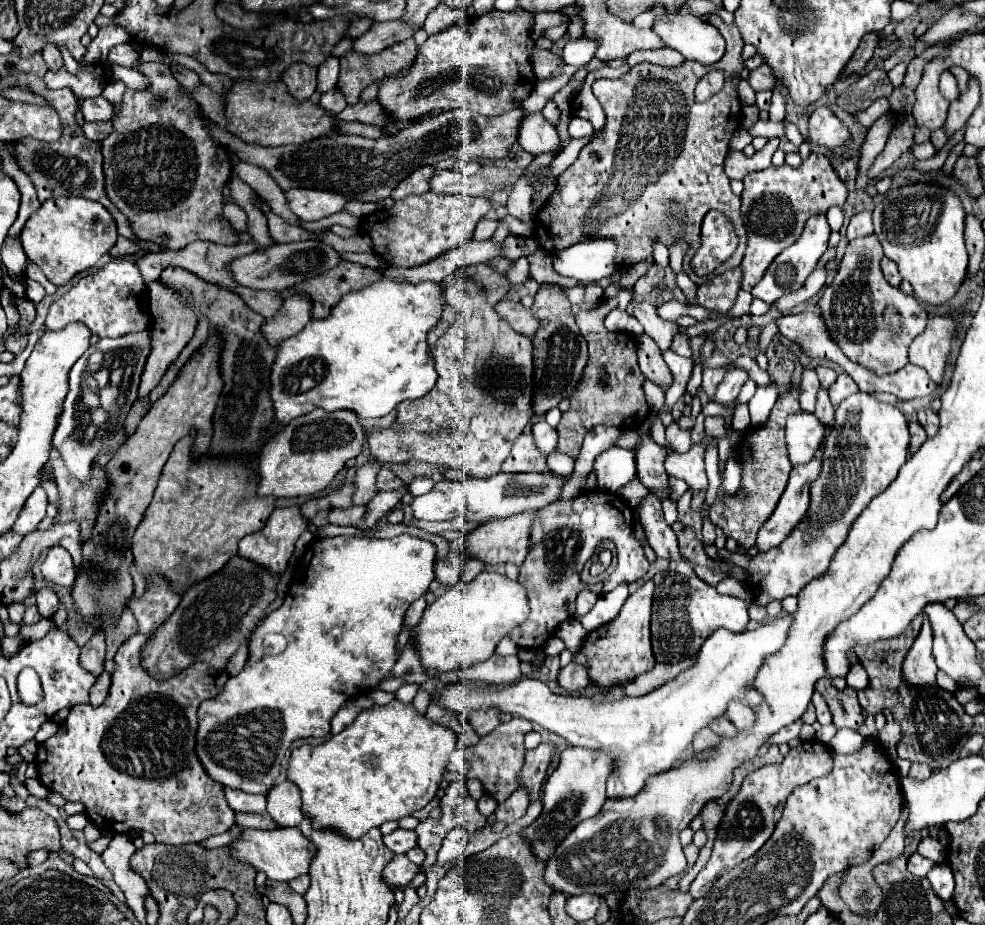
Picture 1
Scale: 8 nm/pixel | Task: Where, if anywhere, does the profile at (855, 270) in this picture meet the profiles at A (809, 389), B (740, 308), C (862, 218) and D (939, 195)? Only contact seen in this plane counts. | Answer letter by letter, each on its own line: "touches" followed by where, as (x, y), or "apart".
A: apart
B: apart
C: touches (862, 236)
D: touches (880, 243)

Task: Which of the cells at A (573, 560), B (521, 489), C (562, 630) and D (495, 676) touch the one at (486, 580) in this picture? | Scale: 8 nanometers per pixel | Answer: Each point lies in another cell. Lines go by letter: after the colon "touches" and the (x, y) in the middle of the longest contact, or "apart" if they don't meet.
A: touches (528, 606)
B: apart
C: apart
D: touches (480, 662)

